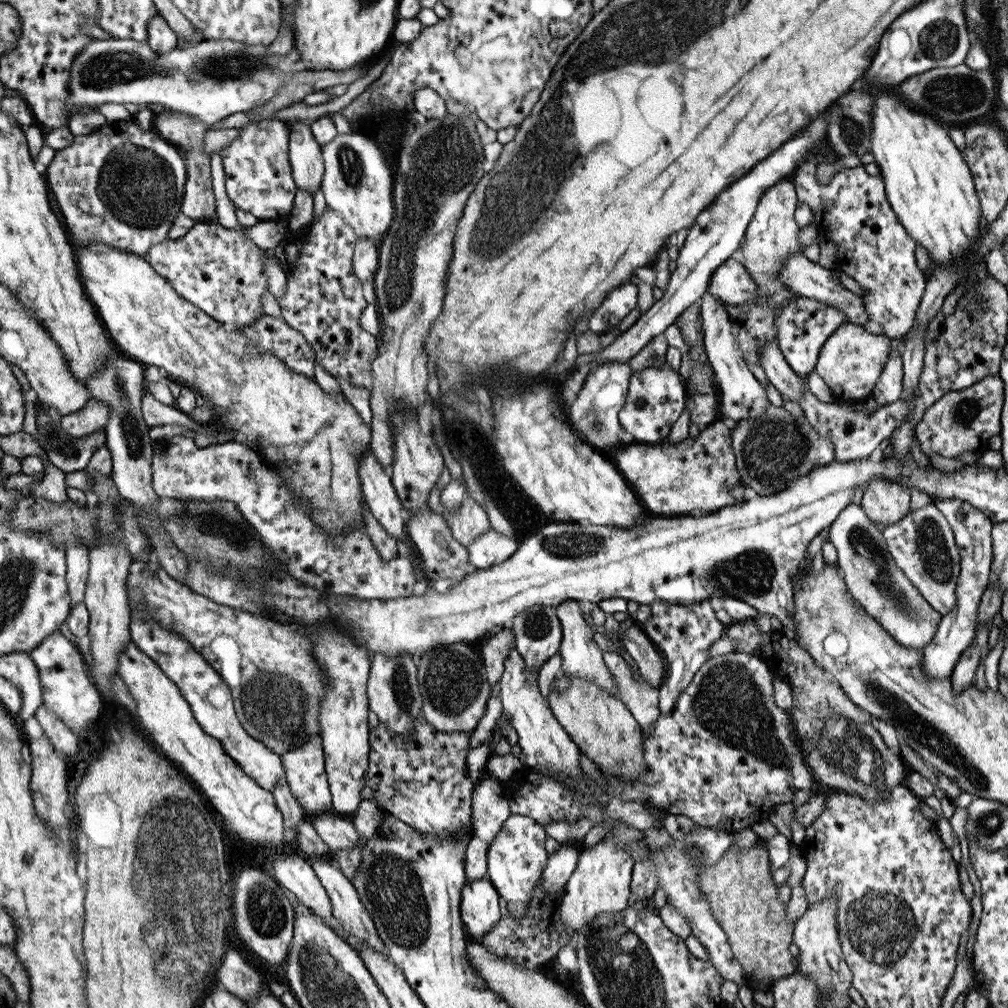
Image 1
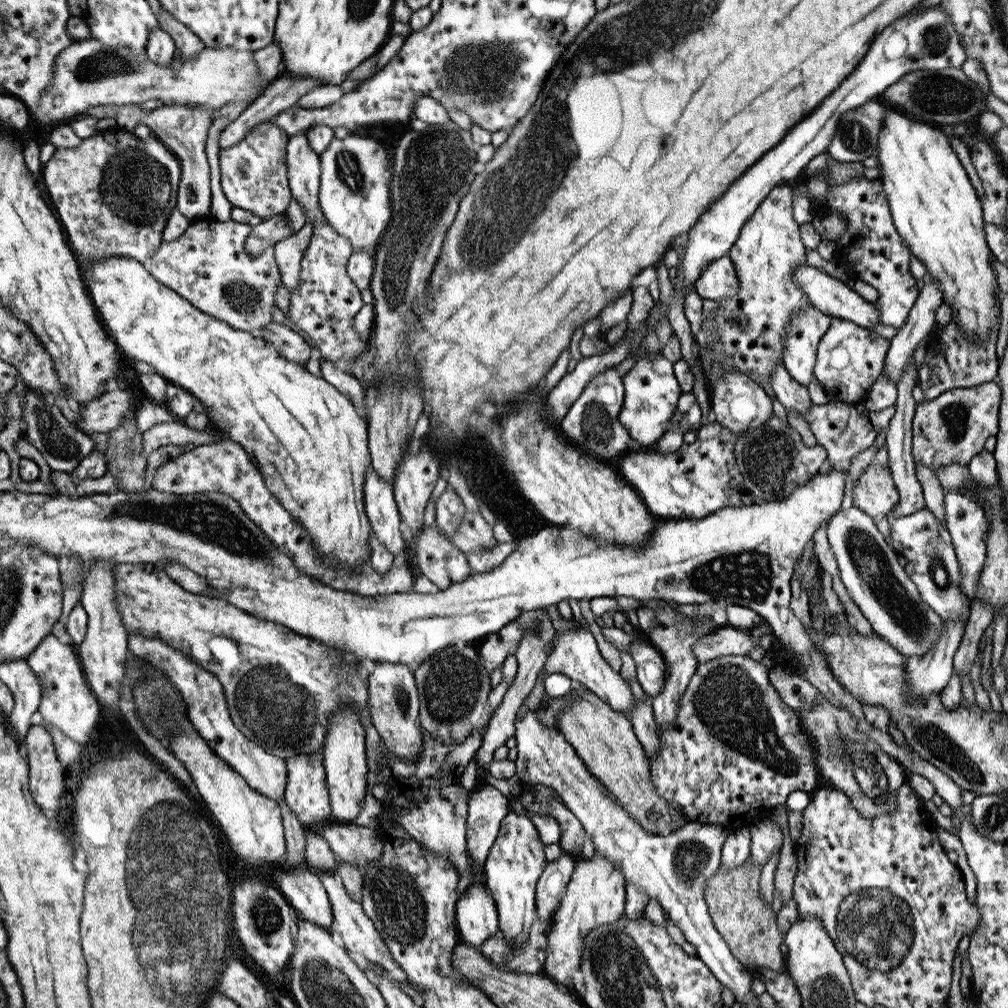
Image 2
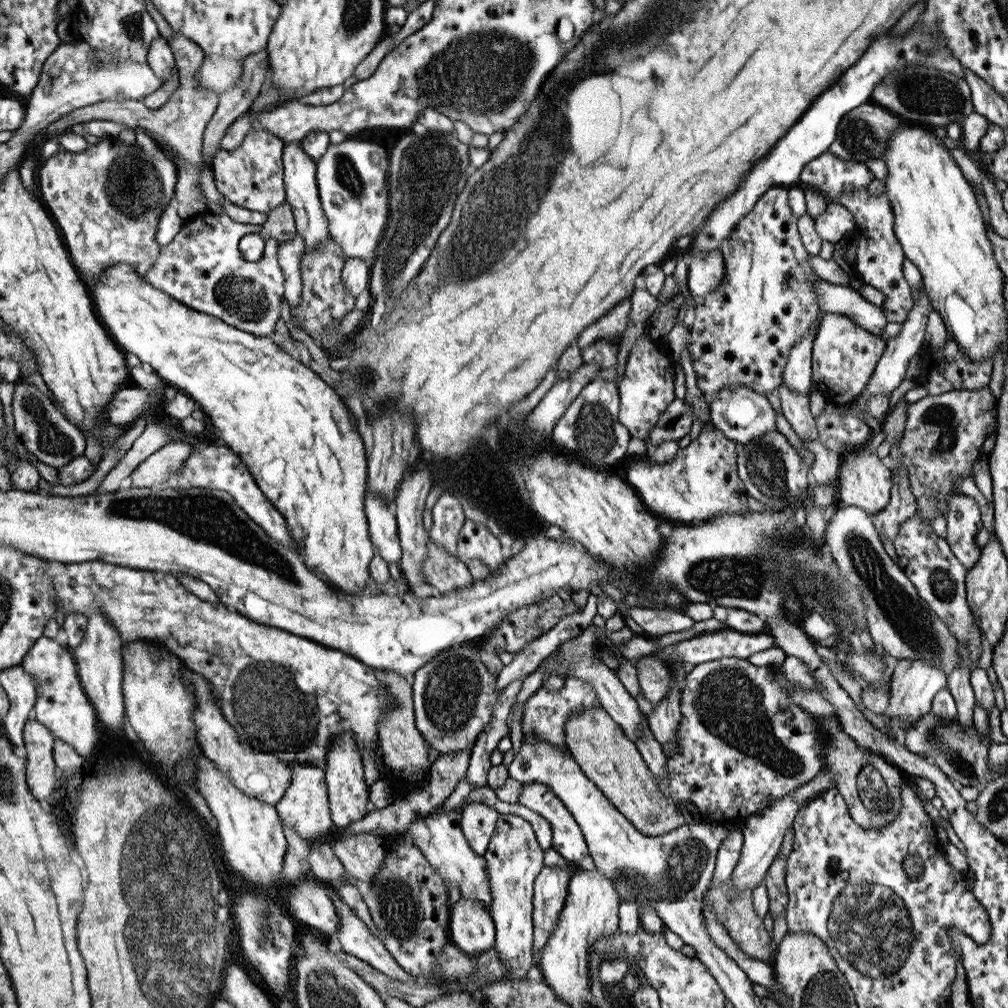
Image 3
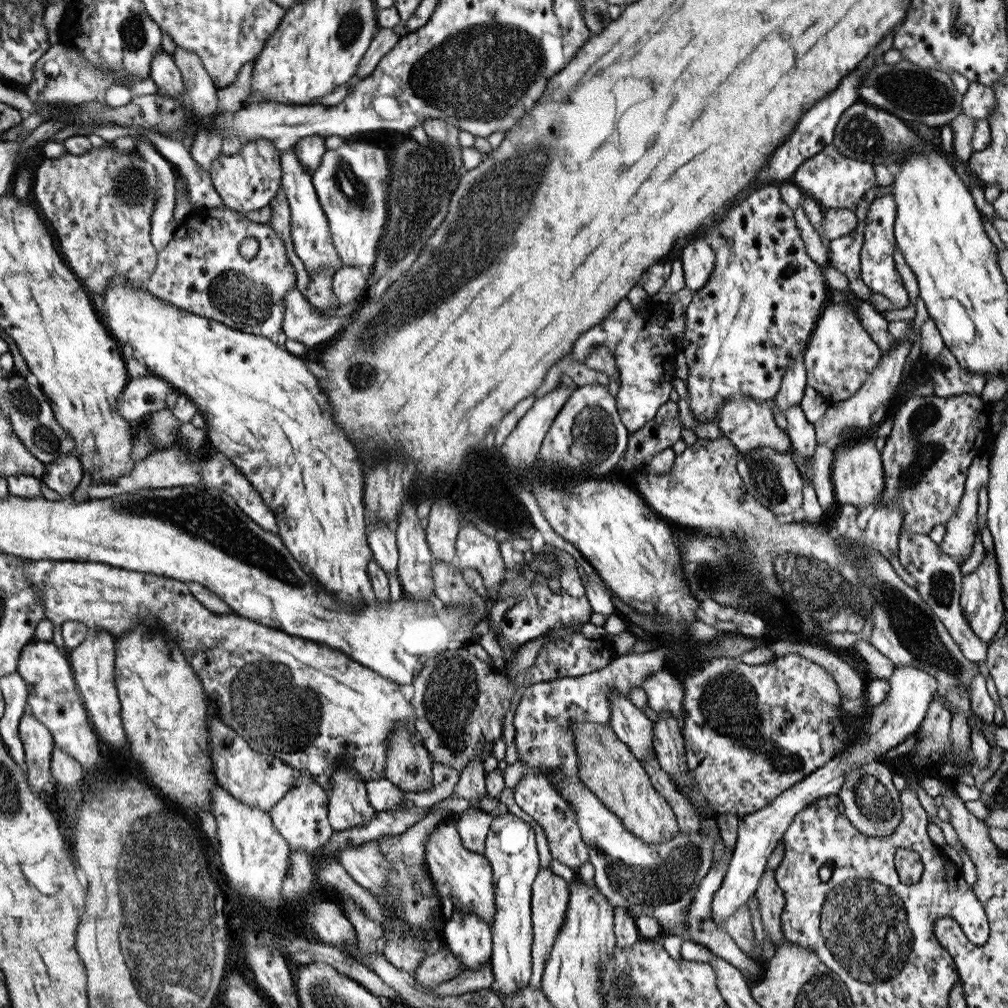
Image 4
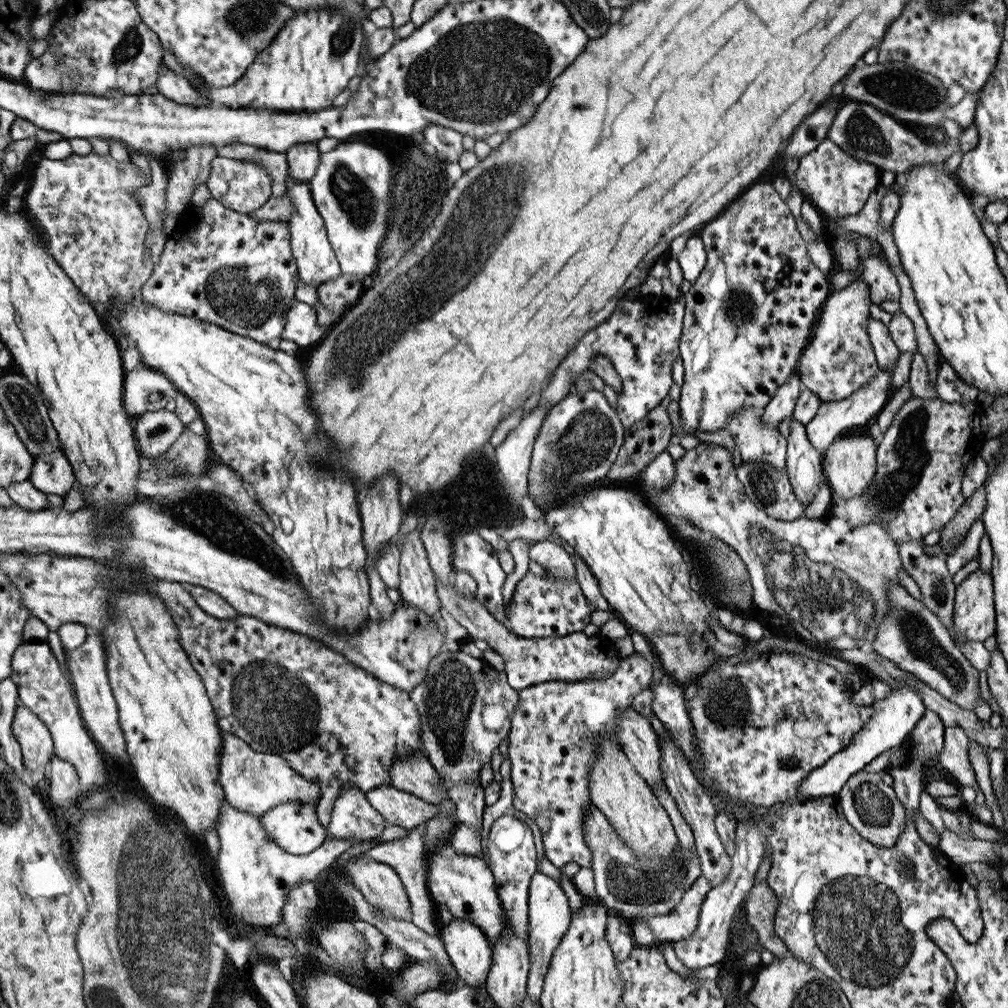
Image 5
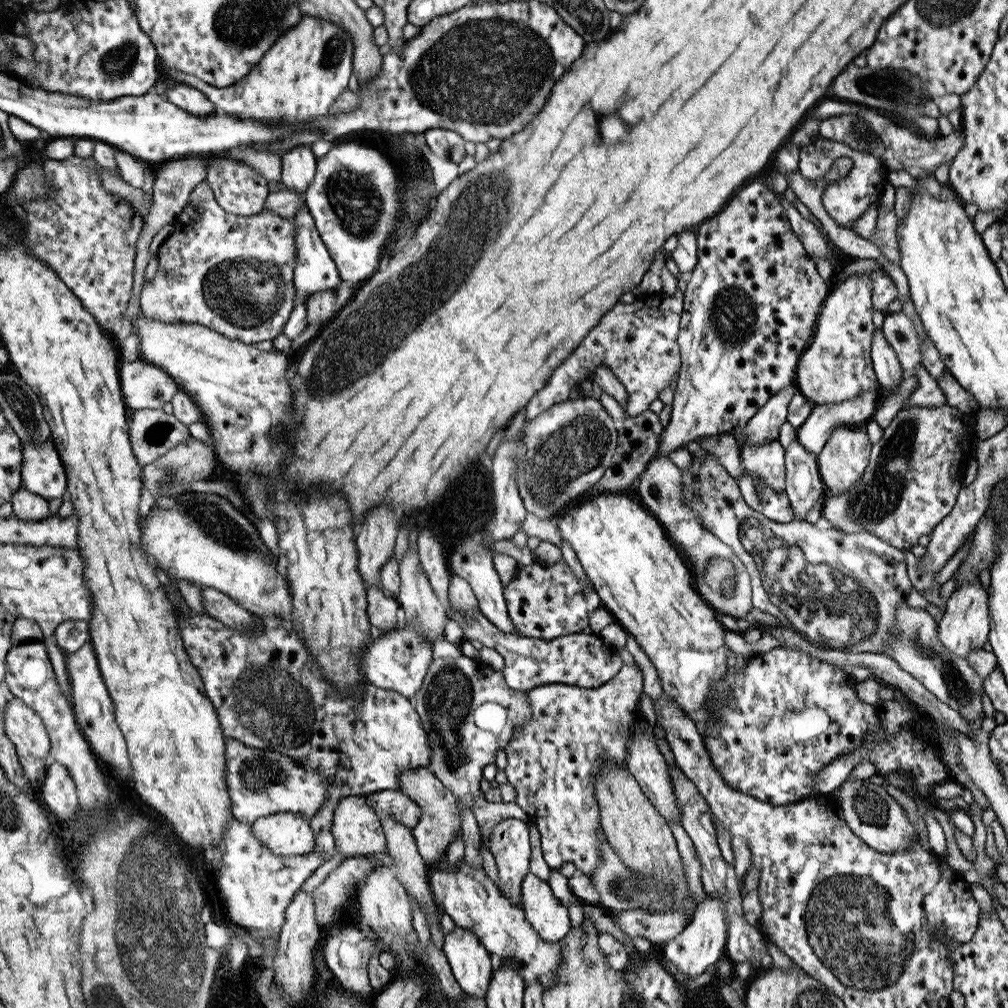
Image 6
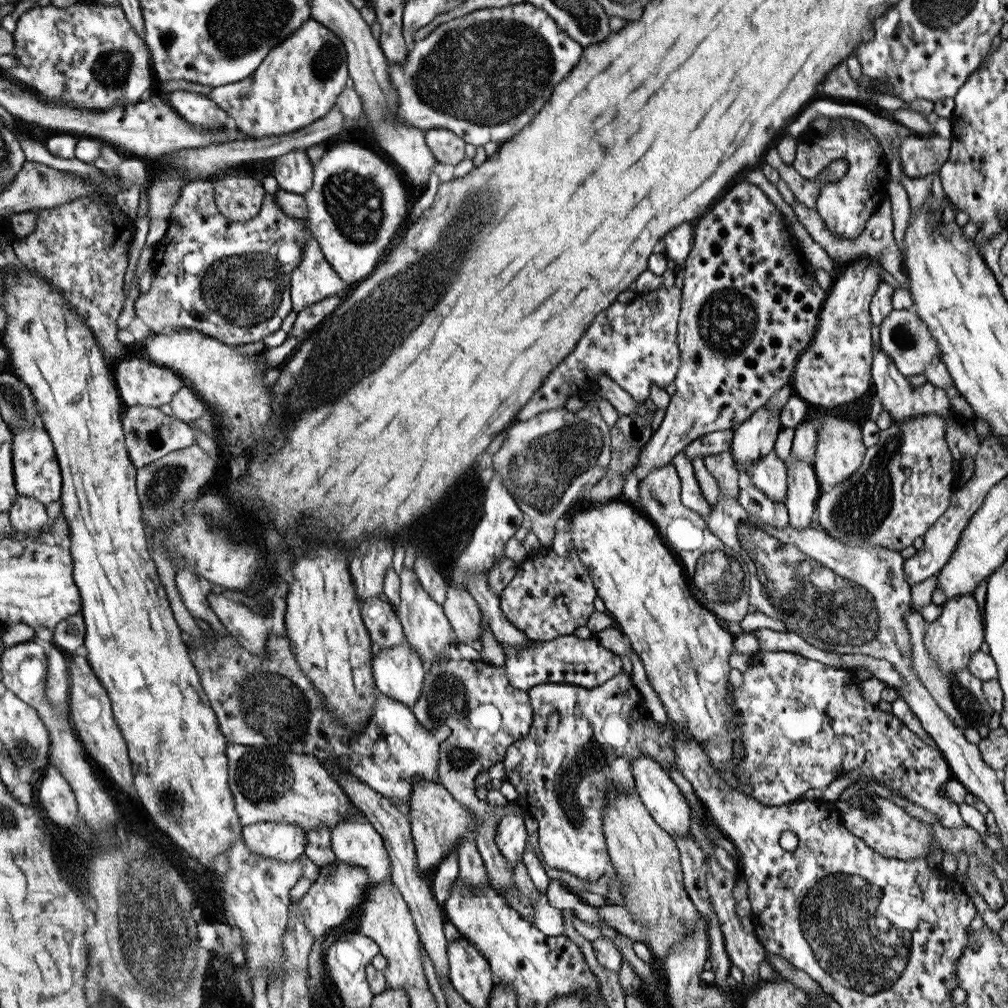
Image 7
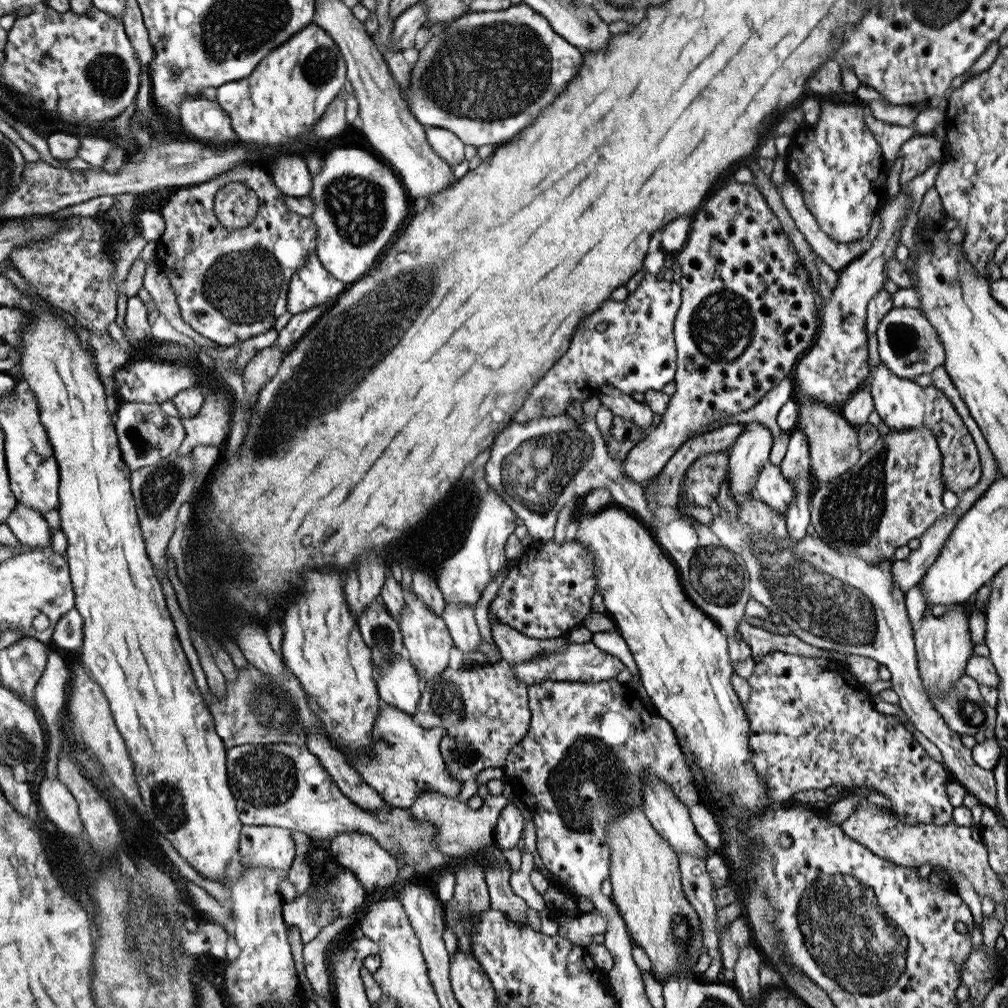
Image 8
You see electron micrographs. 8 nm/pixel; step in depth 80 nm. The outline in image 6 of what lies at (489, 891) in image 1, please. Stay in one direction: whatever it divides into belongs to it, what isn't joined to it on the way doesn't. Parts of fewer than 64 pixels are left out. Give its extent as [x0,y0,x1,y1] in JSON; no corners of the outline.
[442,926,494,998]

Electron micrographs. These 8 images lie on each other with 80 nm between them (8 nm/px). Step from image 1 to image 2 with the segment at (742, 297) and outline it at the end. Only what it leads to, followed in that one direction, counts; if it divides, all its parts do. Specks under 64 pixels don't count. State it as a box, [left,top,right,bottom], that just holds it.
[695,255,740,304]

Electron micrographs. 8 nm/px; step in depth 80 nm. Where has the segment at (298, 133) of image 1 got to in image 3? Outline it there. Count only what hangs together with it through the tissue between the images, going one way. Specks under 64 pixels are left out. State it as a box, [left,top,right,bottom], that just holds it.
[283,141,330,253]

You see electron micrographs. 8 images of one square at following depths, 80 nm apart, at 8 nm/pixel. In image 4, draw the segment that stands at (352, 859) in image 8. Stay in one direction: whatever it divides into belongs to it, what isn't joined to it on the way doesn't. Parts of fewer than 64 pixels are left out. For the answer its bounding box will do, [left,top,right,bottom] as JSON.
[328,764,377,832]

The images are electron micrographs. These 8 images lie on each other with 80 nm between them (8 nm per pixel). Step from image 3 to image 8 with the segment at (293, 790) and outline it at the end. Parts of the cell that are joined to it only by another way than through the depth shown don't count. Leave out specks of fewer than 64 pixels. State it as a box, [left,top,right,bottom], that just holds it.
[240,826,296,870]

